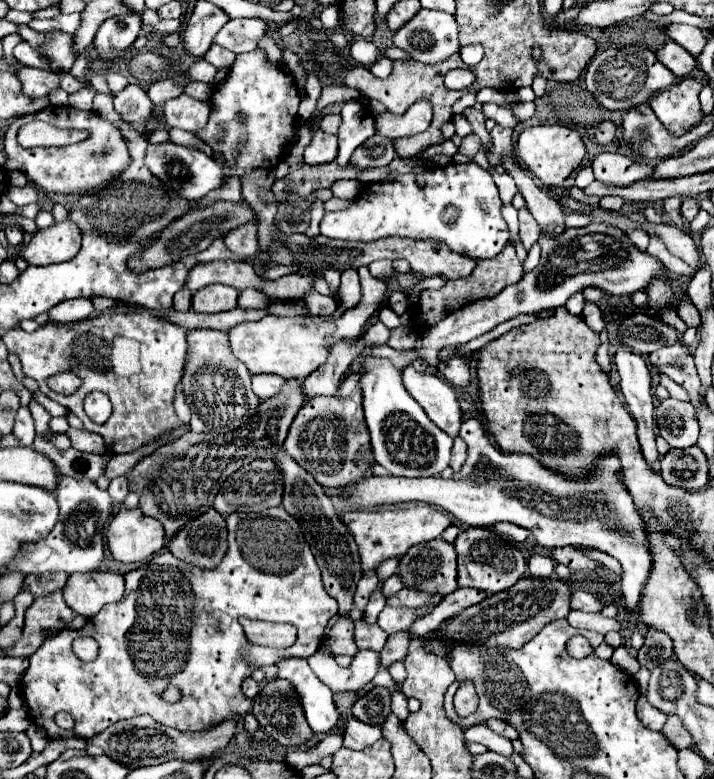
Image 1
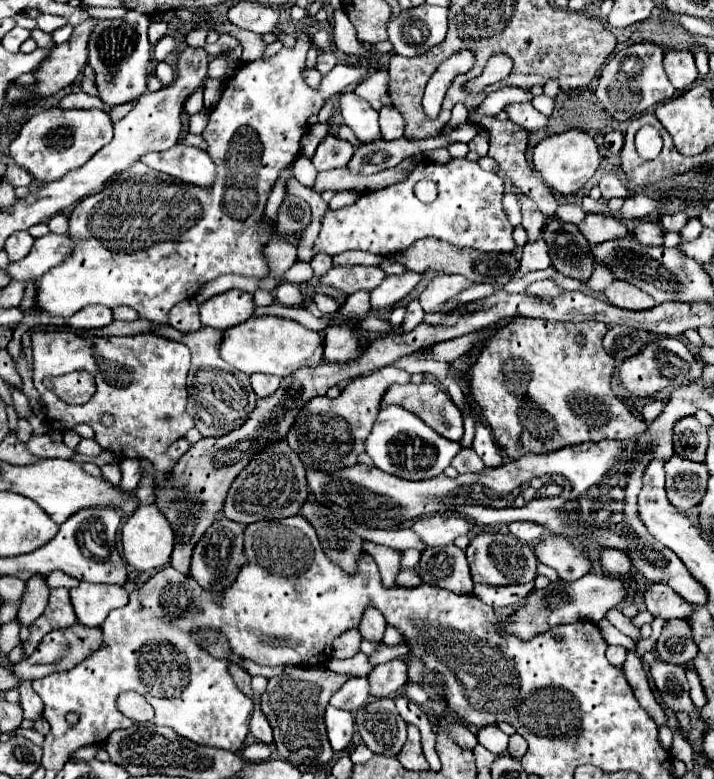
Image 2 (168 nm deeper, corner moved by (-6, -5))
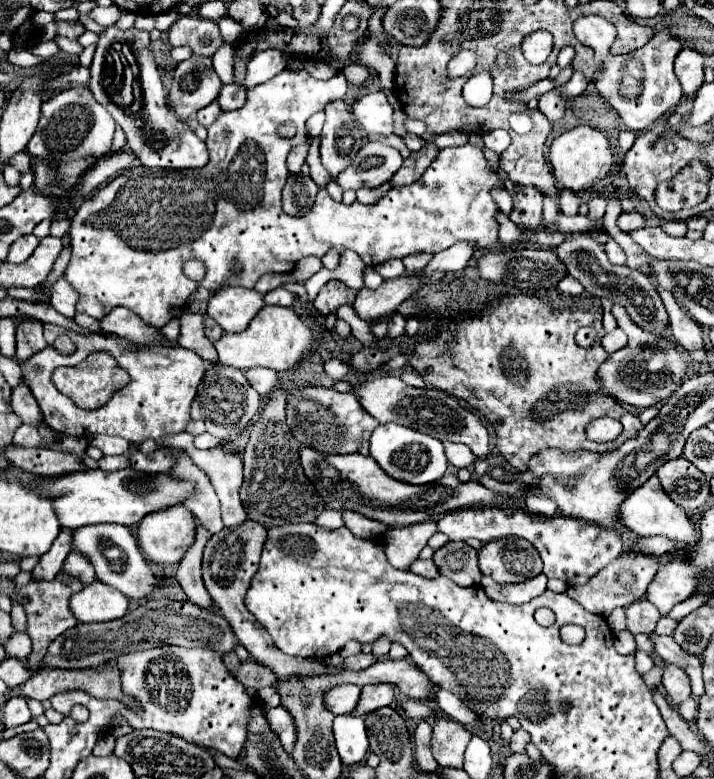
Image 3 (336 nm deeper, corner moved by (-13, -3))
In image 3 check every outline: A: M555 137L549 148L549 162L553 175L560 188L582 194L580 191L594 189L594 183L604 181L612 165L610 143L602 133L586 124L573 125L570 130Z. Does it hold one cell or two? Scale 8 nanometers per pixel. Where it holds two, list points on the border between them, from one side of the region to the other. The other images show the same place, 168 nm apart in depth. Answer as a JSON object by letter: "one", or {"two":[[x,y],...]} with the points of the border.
{"A":"one"}

